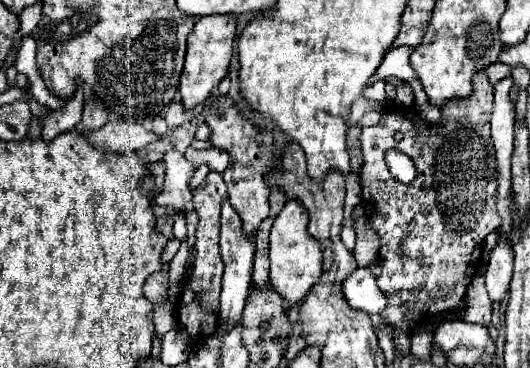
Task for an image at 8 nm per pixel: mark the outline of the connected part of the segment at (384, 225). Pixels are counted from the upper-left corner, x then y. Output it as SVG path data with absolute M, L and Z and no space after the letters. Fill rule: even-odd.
M476 73L472 83L472 97L446 103L442 107L442 119L434 125L426 125L426 121L422 121L412 109L396 109L394 103L386 103L382 111L382 121L374 127L364 127L360 135L364 155L364 165L360 171L362 203L366 215L370 215L374 231L380 237L378 257L382 271L376 277L376 283L388 299L388 305L380 313L380 317L392 329L410 331L420 323L418 319L426 315L458 309L464 303L466 289L478 271L484 237L500 225L496 213L496 161L494 145L490 139L490 115L494 95L486 73ZM392 147L412 157L416 165L414 183L404 185L396 181L386 169L382 157L384 151Z

